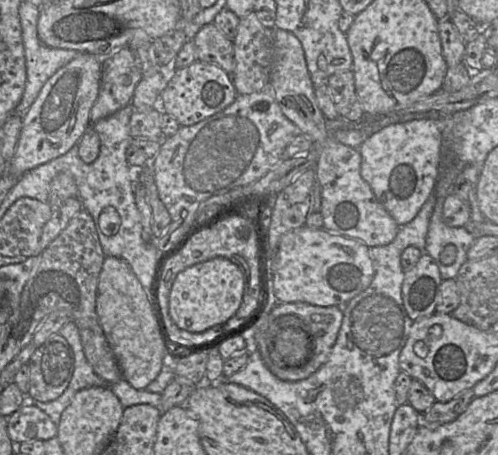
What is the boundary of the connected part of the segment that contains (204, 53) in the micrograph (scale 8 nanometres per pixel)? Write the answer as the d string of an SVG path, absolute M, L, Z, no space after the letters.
M214 23L204 25L192 41L197 49L197 61L216 64L230 76L233 74L233 43Z

